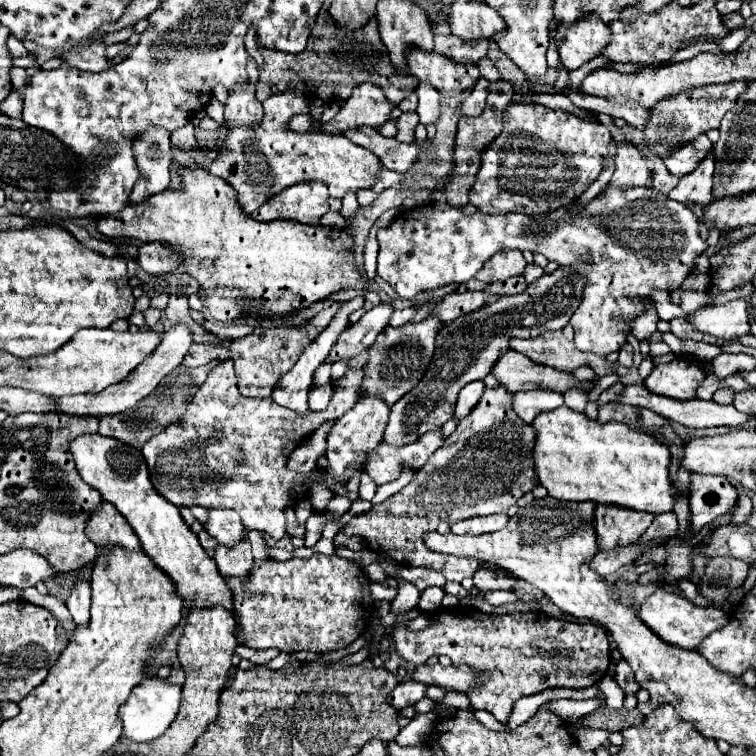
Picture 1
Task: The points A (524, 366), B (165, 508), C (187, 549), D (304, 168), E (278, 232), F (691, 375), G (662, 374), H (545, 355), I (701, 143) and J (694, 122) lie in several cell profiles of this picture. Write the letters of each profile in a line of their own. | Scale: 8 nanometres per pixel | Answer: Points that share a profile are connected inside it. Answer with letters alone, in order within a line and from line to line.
A
B C
D
E
F G
H
I
J

